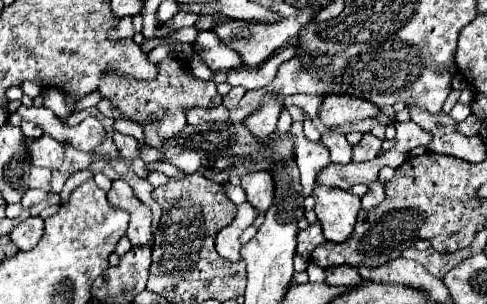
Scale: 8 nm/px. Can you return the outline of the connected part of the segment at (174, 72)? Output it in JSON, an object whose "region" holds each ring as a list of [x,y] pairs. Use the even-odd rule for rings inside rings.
{"region":[[[164,59],[158,63],[158,77],[154,81],[136,81],[136,79],[122,79],[118,75],[110,75],[110,79],[102,79],[100,93],[128,119],[134,119],[146,125],[146,145],[162,147],[162,141],[172,139],[186,127],[186,109],[190,107],[218,107],[222,105],[222,95],[218,95],[216,85],[212,81],[200,81],[184,73],[182,61],[178,59]],[[166,109],[166,117],[158,123],[148,125],[148,117],[154,111]]]}

